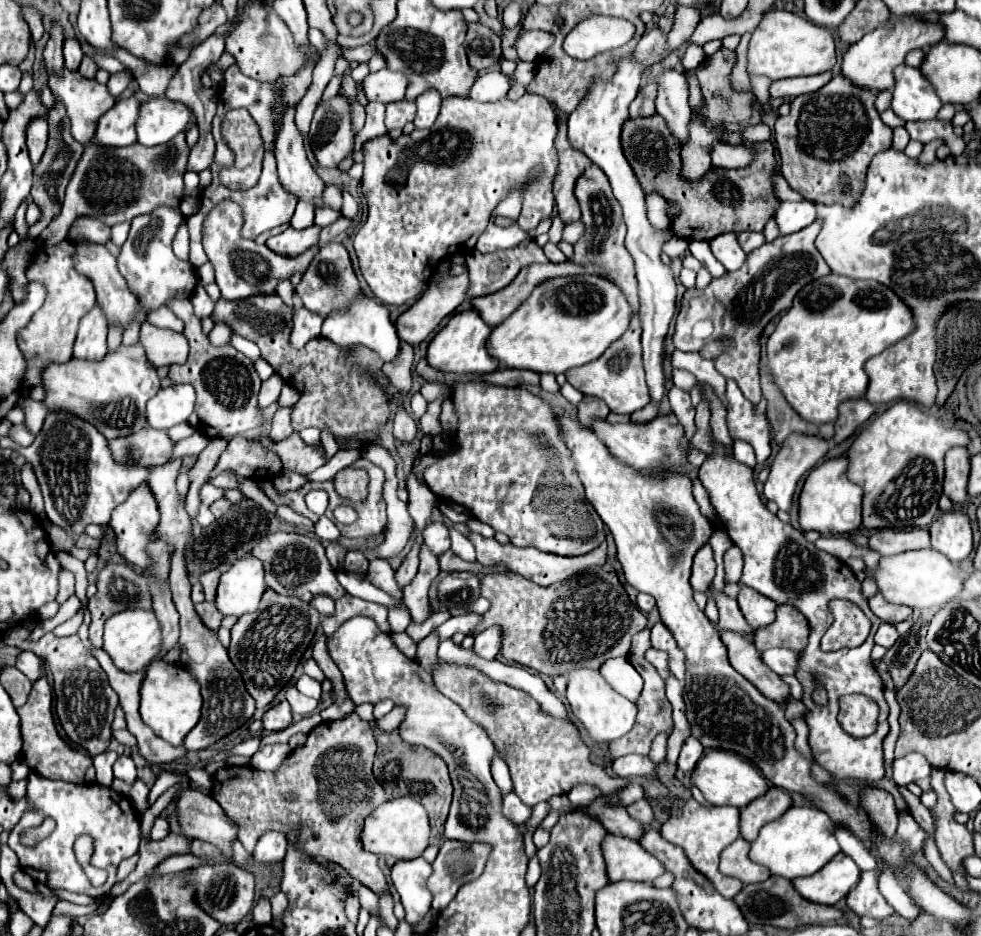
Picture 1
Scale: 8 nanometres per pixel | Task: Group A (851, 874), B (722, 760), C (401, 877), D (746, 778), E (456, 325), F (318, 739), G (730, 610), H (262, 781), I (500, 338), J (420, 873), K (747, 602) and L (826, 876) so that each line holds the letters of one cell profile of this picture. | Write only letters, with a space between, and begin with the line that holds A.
A L
B D
C J
E
F H
G
I
K

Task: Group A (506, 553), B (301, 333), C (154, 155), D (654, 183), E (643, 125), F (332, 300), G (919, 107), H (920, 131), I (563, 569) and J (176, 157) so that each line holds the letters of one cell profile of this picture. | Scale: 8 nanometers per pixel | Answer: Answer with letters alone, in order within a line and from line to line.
A I
B
C J
D E
F
G
H

